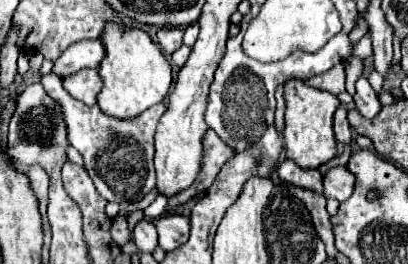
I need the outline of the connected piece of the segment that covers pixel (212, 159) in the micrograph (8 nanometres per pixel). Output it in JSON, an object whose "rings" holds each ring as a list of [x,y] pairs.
{"rings":[[[213,130],[205,132],[203,136],[203,164],[201,164],[201,170],[199,170],[199,176],[195,180],[195,184],[189,188],[189,190],[183,190],[181,194],[175,194],[169,198],[169,206],[167,206],[167,212],[173,210],[175,206],[191,200],[193,196],[205,192],[209,188],[209,182],[213,182],[215,174],[221,170],[221,166],[231,158],[231,150],[229,146],[225,146],[217,134]]]}

